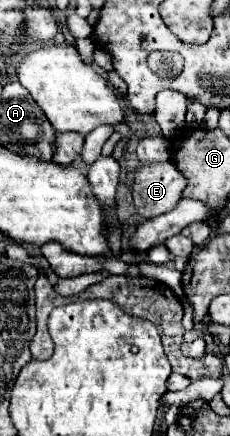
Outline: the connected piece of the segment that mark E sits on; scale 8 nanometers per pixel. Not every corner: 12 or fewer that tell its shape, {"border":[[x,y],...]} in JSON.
{"border":[[174,162],[142,166],[132,186],[142,218],[170,212],[186,178]]}

